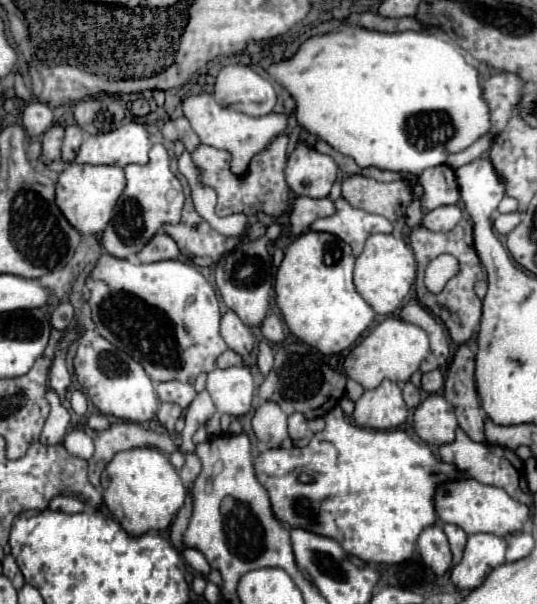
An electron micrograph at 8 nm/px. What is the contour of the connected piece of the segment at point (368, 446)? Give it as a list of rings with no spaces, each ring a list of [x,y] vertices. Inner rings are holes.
[[[334,406],[324,416],[326,428],[312,436],[304,448],[266,450],[254,458],[254,468],[260,484],[268,490],[274,514],[292,528],[306,528],[310,532],[334,538],[348,554],[374,564],[398,564],[412,556],[420,532],[438,522],[434,510],[434,494],[446,480],[460,480],[464,474],[454,466],[442,462],[428,444],[414,442],[404,430],[366,430],[350,424],[340,406]],[[306,472],[314,478],[310,484],[300,484],[298,474]]]

